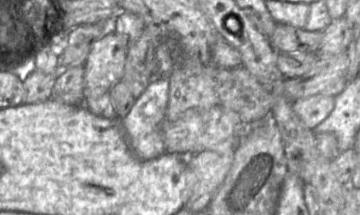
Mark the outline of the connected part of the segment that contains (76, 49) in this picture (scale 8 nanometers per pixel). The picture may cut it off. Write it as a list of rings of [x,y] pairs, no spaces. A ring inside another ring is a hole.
[[[116,17],[75,27],[67,35],[66,48],[60,58],[60,70],[84,66],[94,44],[113,32],[116,32]]]

